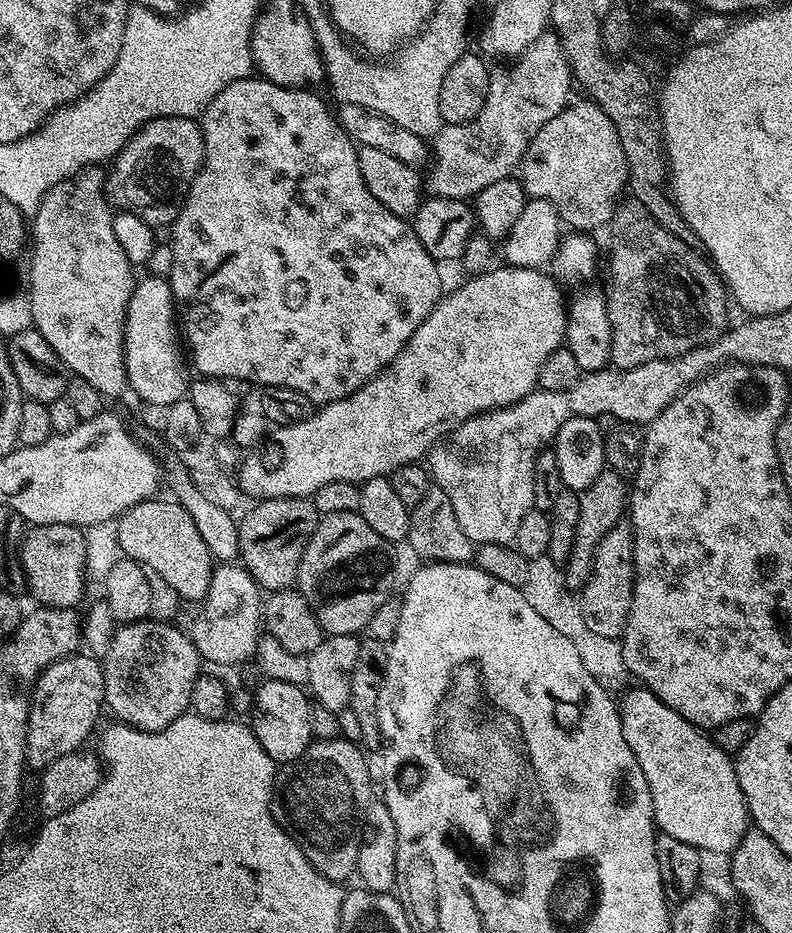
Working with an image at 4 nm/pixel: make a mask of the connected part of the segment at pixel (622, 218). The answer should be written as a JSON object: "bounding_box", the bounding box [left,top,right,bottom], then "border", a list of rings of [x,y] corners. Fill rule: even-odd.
{"bounding_box":[606,198,730,368],"border":[[[628,198],[617,203],[610,221],[611,228],[612,285],[606,288],[612,331],[611,363],[618,368],[633,368],[655,360],[672,360],[717,340],[730,324],[730,293],[715,267],[693,245],[670,234],[666,226],[658,226],[650,210],[646,210],[646,206],[637,200]]]}

